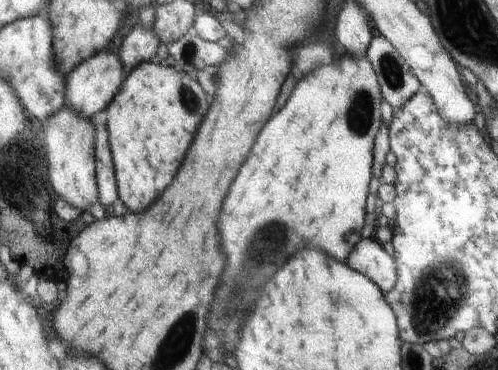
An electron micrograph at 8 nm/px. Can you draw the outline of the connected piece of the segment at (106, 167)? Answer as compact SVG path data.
M103 118L97 124L97 156L98 156L98 184L101 190L103 204L115 204L119 200L119 184L115 176L115 162L109 142L109 130L103 124Z

